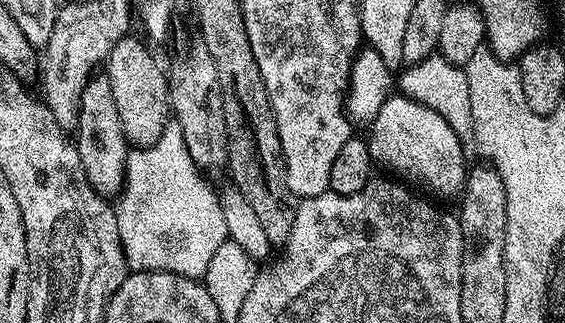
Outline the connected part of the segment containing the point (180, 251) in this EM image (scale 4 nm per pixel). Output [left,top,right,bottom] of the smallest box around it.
[114,119,228,279]

